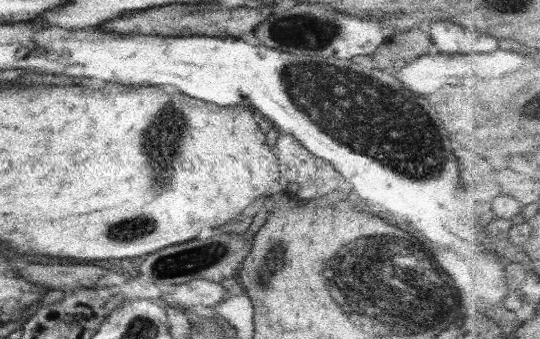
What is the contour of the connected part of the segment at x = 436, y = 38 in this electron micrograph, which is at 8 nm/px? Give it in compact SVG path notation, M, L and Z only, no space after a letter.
M436 21L430 24L428 36L438 52L444 54L470 54L470 52L492 52L498 48L498 40L490 34L470 32L450 21Z

